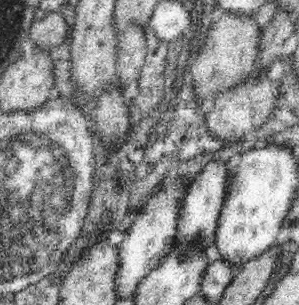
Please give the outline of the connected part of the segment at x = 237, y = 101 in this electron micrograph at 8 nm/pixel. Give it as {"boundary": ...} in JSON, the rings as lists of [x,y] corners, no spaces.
{"boundary":[[[261,74],[259,78],[245,78],[239,84],[221,92],[221,96],[216,97],[214,107],[206,118],[207,132],[215,138],[227,140],[230,144],[240,143],[244,136],[253,135],[265,124],[265,120],[275,108],[277,95],[282,86],[281,78],[280,82],[271,82],[267,74]]]}

